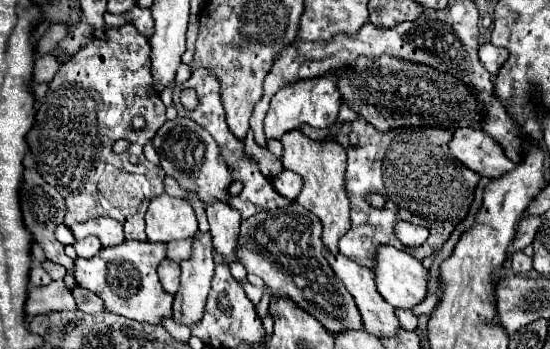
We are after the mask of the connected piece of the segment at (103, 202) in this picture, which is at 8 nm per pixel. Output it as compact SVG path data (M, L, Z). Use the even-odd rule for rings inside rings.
M133 25L109 27L105 29L105 39L91 39L79 53L75 53L69 61L63 61L57 75L49 83L49 91L37 109L37 123L29 133L31 155L37 161L37 167L47 183L51 183L67 203L65 225L71 227L75 223L85 223L93 217L111 217L123 225L125 239L147 241L143 215L153 197L165 193L165 171L159 165L153 165L145 159L143 147L155 135L155 131L165 123L165 105L159 93L153 89L151 75L151 45L149 39L143 37ZM133 117L143 117L145 127L133 129ZM129 139L131 147L123 155L115 155L111 151L113 141Z

